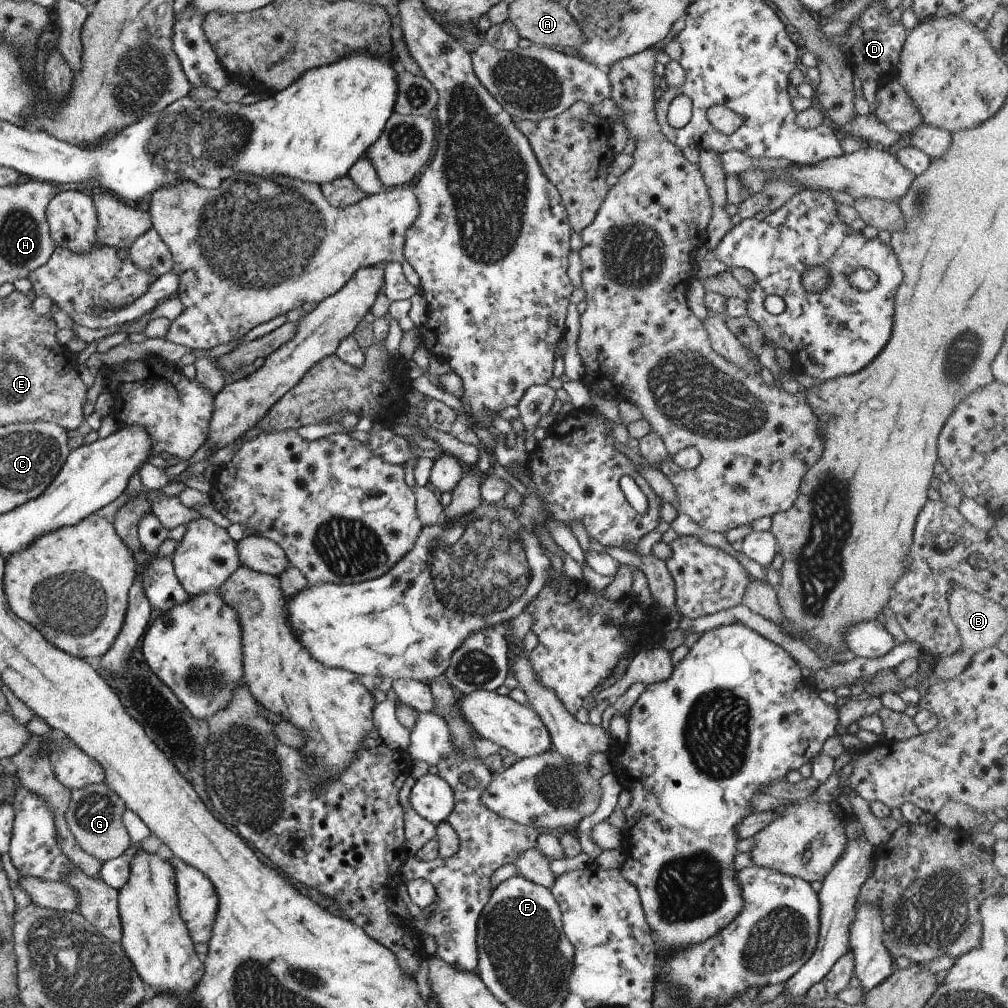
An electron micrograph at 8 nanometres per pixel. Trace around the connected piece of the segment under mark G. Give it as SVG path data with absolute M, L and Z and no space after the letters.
M103 783L89 784L79 790L69 790L69 803L65 810L64 820L69 833L81 851L103 864L131 849L129 836L121 821L124 810L119 796Z

